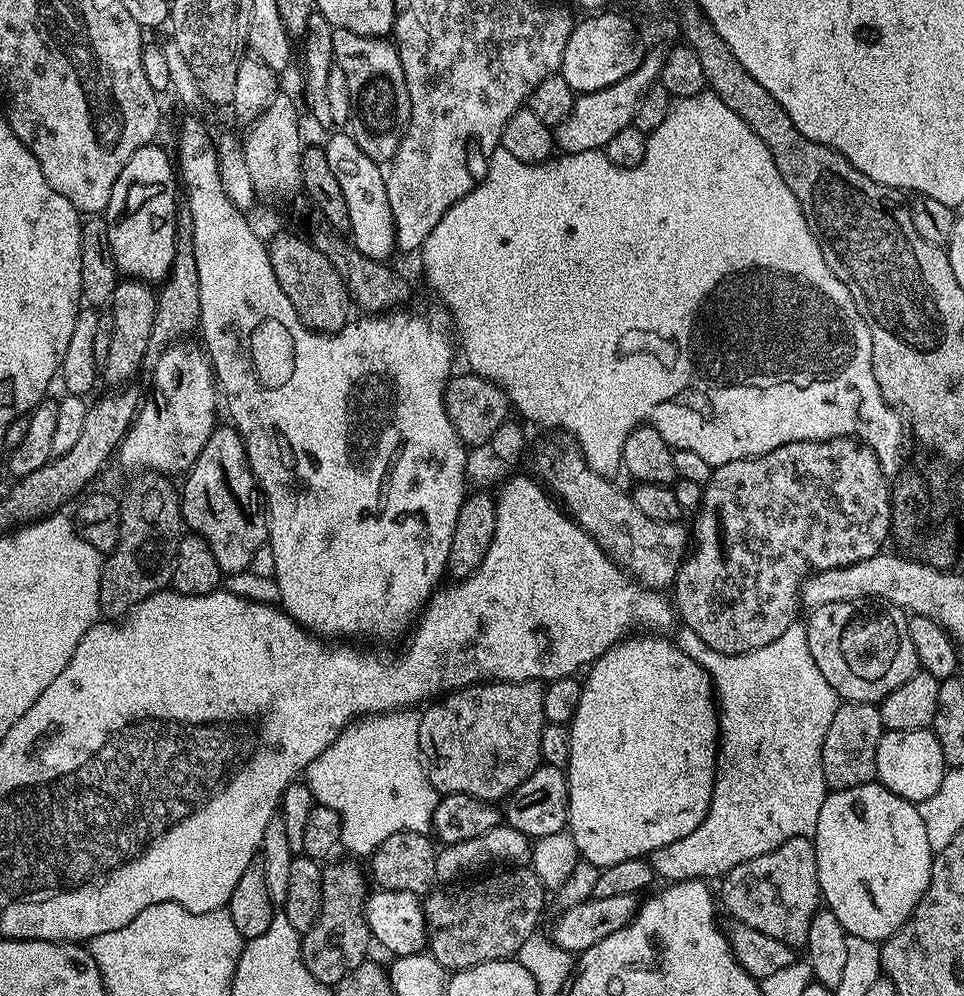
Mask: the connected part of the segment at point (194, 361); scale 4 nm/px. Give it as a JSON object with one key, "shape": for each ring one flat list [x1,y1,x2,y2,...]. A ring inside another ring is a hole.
{"shape":[[192,342,168,345,168,349,154,361,156,373,152,376,152,404,140,404,118,449,121,466,132,472,165,472,177,477,187,473,218,426,218,385,212,362,199,343,188,343]]}

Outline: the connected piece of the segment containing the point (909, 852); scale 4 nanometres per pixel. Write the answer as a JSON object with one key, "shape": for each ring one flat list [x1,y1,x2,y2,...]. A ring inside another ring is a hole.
{"shape":[[879,782,829,791,822,802,822,810,818,810,818,826,816,827,814,843,816,845,816,873,818,874,823,903,832,911,834,918,838,918,838,922,842,922,844,931,850,936,877,942,890,939,912,916,912,911,916,909,918,902,924,897,926,890,930,886,930,870,932,869,934,853,926,836,926,827,922,822,917,805,911,800,902,799,898,794,894,794]]}

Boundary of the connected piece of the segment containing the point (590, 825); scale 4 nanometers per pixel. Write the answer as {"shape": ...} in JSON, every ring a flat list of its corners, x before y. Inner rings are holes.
{"shape":[[633,634,620,643,615,644,606,654,602,654,587,669,583,677,578,706,572,715,571,724,567,725,569,738,569,756,566,767,568,777,568,823,566,831,571,836,579,859,593,864,596,870,614,866,618,862,626,862,626,858,647,857,662,846,670,846,670,842,678,842,678,838,686,838,706,818,708,807,712,801,712,782,716,778,716,753,718,751,718,709,714,699,712,679,687,656,679,643,672,644,660,634]]}

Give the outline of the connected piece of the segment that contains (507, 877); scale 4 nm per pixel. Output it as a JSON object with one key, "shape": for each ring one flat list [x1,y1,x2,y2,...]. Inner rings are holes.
{"shape":[[512,866,507,870,488,874,485,880,476,880,465,888,448,886,445,892,432,890,423,897,424,929,428,931,427,951,446,970,469,968,491,960,506,960,519,953,522,942,526,942,537,931,540,915,544,912,546,889,538,874,528,866]]}

